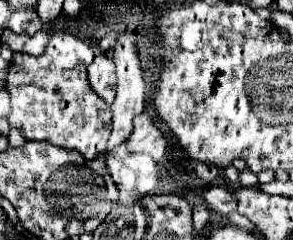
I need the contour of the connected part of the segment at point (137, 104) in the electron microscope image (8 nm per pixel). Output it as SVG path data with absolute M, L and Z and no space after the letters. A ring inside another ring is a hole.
M122 33L118 37L118 43L114 47L114 65L116 65L116 75L118 75L118 85L116 85L116 99L112 103L112 137L108 141L108 149L116 149L118 145L126 143L128 137L132 135L132 119L140 115L146 107L146 83L142 75L142 65L136 55L136 35L134 33Z

